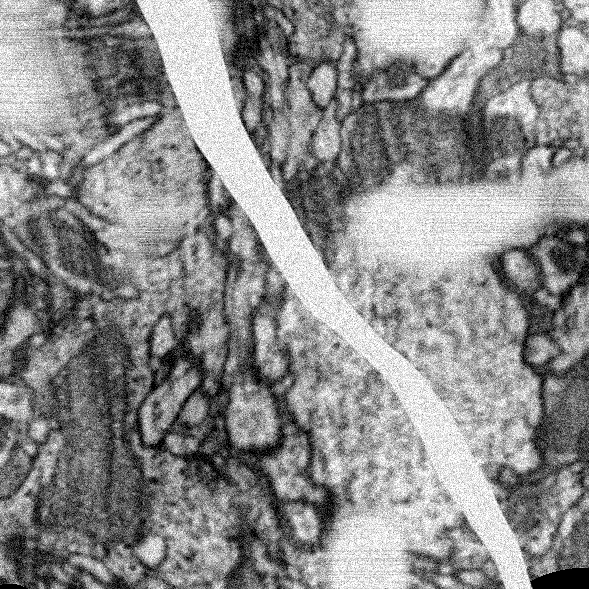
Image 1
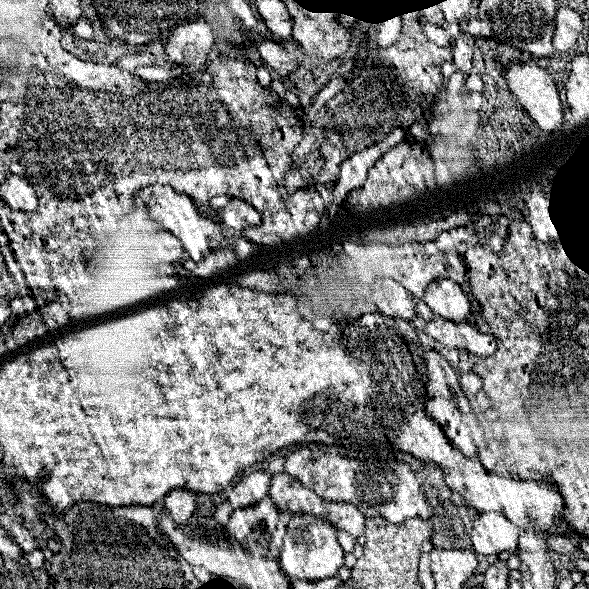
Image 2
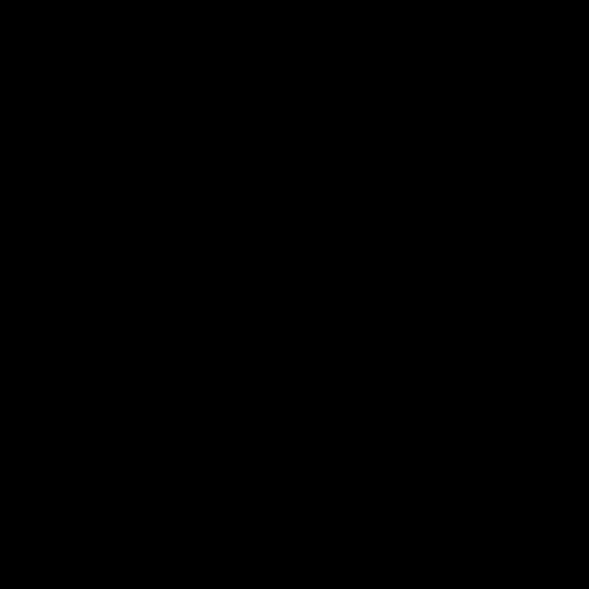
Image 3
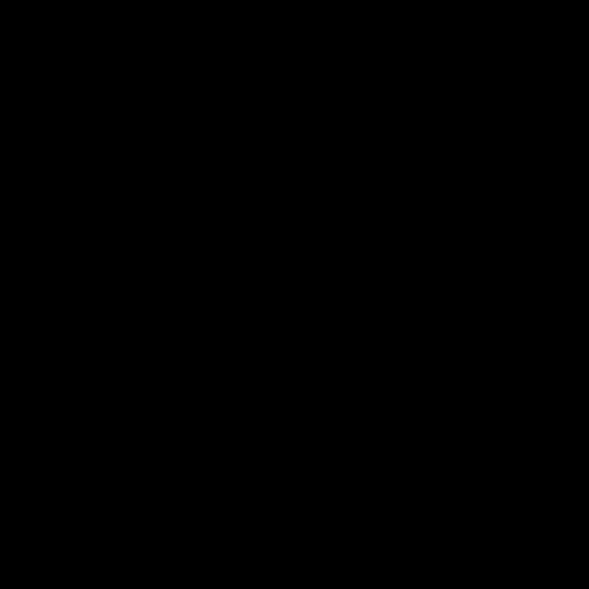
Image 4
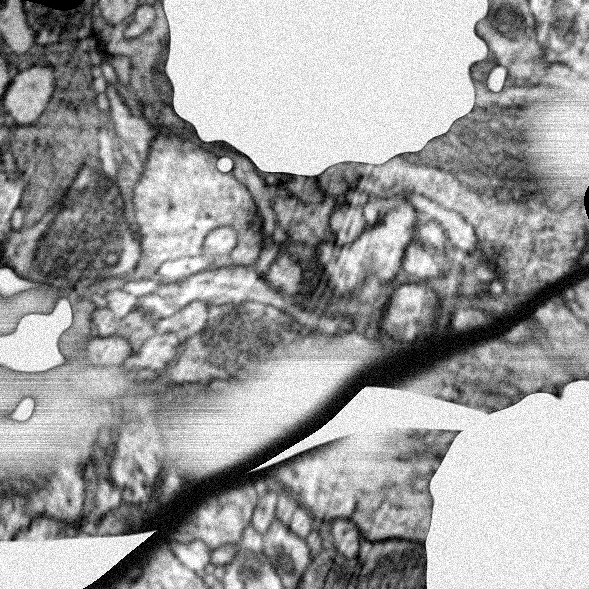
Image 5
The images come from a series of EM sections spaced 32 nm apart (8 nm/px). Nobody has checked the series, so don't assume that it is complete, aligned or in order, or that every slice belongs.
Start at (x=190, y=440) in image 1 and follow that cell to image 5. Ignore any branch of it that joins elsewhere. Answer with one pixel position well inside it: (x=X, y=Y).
(x=460, y=236)

